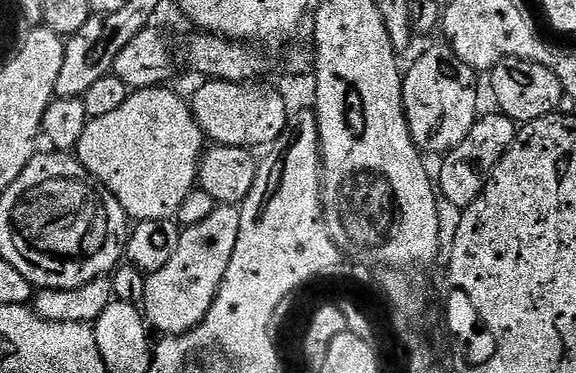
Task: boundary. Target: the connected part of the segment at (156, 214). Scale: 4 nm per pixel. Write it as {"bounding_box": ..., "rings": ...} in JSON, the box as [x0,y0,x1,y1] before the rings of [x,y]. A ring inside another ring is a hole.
{"bounding_box":[74,85,206,221],"rings":[[[161,85],[158,87],[141,87],[133,90],[129,94],[127,101],[115,113],[109,113],[106,117],[88,120],[88,124],[85,126],[85,132],[82,133],[81,140],[78,141],[74,150],[75,158],[79,159],[83,167],[120,202],[124,214],[132,221],[142,219],[175,219],[178,209],[182,209],[182,201],[186,201],[186,193],[193,191],[198,183],[200,157],[206,150],[206,136],[192,112],[191,102],[185,96],[183,99],[178,92],[171,91],[170,88],[171,86]]]}

